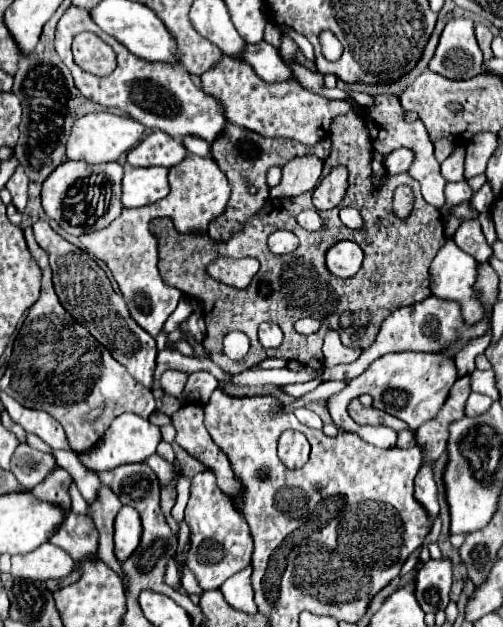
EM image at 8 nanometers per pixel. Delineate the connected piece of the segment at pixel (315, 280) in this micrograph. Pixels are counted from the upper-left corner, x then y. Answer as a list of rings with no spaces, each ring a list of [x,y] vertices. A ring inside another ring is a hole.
[[[346,114],[346,116],[336,117],[330,125],[329,138],[332,142],[330,156],[324,160],[322,176],[329,174],[335,166],[346,166],[348,168],[348,190],[344,194],[344,202],[340,206],[352,206],[362,214],[364,226],[362,230],[350,230],[342,224],[338,218],[340,206],[322,212],[322,216],[328,222],[328,230],[324,234],[310,234],[300,224],[296,222],[296,214],[302,210],[312,208],[310,202],[310,192],[304,192],[294,198],[286,198],[280,204],[280,198],[270,198],[264,208],[250,216],[242,230],[236,232],[230,240],[226,242],[216,242],[210,238],[206,232],[190,232],[190,234],[180,234],[174,230],[174,224],[170,218],[160,218],[152,220],[150,228],[158,238],[158,250],[160,250],[160,274],[166,284],[178,288],[186,296],[202,298],[204,306],[204,320],[206,320],[206,342],[202,342],[210,352],[212,352],[212,362],[218,364],[226,374],[240,374],[248,368],[258,366],[266,358],[284,358],[284,360],[300,360],[312,368],[322,368],[322,338],[326,334],[326,328],[338,330],[341,342],[344,346],[360,348],[364,350],[374,342],[378,328],[386,314],[390,310],[396,310],[398,306],[408,306],[418,300],[424,300],[430,296],[428,288],[428,268],[430,262],[434,260],[436,252],[442,248],[446,242],[444,236],[444,224],[440,210],[426,204],[418,182],[414,182],[408,174],[396,174],[396,176],[384,176],[378,186],[374,184],[372,168],[370,168],[370,158],[372,158],[372,146],[370,146],[370,136],[366,134],[366,126],[362,126],[362,120],[356,114]],[[360,124],[360,126],[358,126]],[[398,186],[410,186],[414,192],[414,208],[410,216],[398,218],[392,214],[392,194]],[[268,212],[268,214],[266,214]],[[158,226],[158,228],[156,228]],[[288,228],[300,238],[300,246],[294,250],[294,254],[288,256],[276,256],[268,250],[266,238],[270,232]],[[340,240],[354,240],[362,252],[364,252],[364,266],[354,278],[336,278],[330,274],[326,268],[324,254],[326,250],[340,242]],[[214,258],[256,258],[260,262],[260,270],[254,276],[254,280],[238,290],[224,286],[218,280],[212,280],[206,272],[206,266]],[[258,282],[268,282],[272,286],[272,292],[268,298],[258,296]],[[342,312],[352,314],[352,324],[342,329],[340,327],[340,316]],[[300,318],[316,318],[322,320],[322,328],[310,336],[298,334],[294,330],[294,322]],[[262,322],[276,322],[282,332],[284,332],[284,342],[278,348],[264,348],[258,340],[258,326]],[[368,326],[366,334],[358,340],[352,342],[350,334],[360,328]],[[230,330],[240,330],[250,338],[250,350],[242,360],[230,360],[224,354],[222,338]]]

